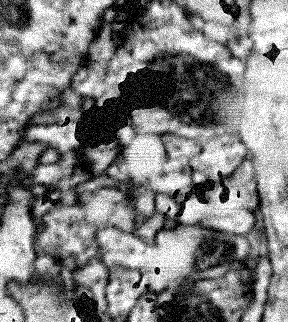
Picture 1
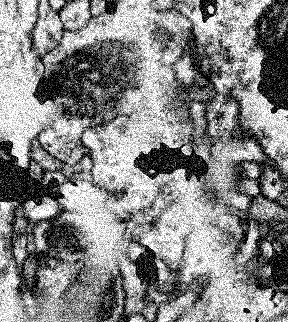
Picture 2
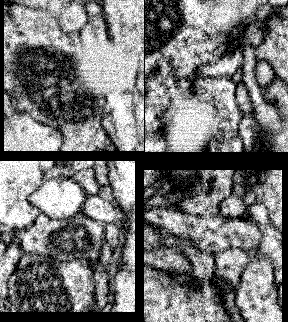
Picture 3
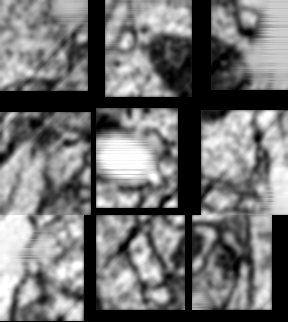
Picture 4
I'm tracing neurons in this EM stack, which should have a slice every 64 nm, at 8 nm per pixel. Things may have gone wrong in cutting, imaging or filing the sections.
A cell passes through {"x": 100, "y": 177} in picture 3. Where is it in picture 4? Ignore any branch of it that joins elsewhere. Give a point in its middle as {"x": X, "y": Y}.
{"x": 253, "y": 205}

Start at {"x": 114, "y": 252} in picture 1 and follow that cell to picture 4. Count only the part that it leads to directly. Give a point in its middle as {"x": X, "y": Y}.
{"x": 150, "y": 270}

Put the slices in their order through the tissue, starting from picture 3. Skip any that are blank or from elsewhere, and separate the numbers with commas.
3, 2, 1, 4

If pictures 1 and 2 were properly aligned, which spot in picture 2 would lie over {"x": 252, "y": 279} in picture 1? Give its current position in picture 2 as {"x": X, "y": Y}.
{"x": 32, "y": 266}

